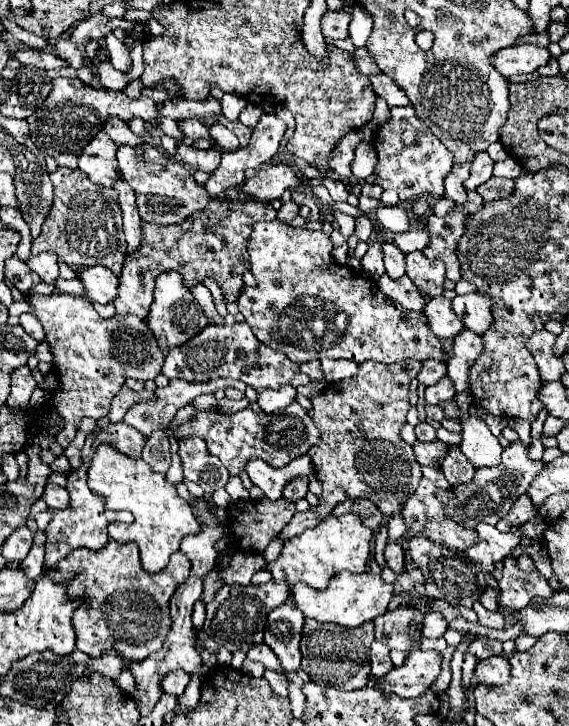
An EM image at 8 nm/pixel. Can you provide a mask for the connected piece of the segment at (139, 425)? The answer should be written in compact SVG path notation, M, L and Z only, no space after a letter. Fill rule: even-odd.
M180 378L170 380L166 387L156 389L156 398L150 400L150 402L142 402L142 404L132 406L132 408L126 412L124 422L126 422L128 426L136 428L136 430L138 430L140 434L144 434L144 436L150 436L154 430L162 430L162 432L164 432L164 428L168 426L168 422L172 422L172 418L174 418L174 414L176 414L176 410L178 410L180 406L190 404L190 402L192 402L196 396L200 396L200 394L214 394L216 390L226 388L226 386L236 386L236 388L242 390L242 392L244 392L244 388L246 388L244 382L230 380L230 378L216 378L216 380L210 380L210 382L186 382L186 380L180 380Z

